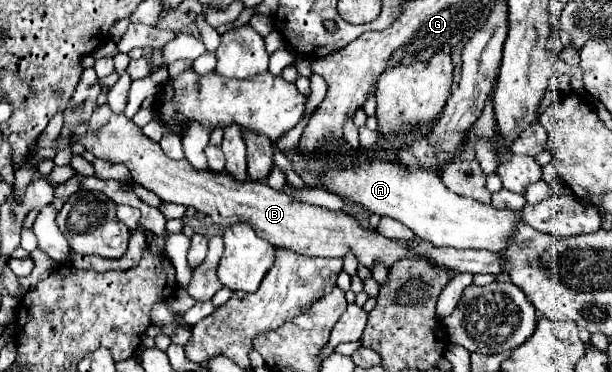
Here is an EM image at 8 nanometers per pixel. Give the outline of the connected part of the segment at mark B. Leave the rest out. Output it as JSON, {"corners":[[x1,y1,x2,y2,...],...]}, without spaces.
{"corners":[[112,114,110,122,96,132,90,132,86,124,80,124,72,130,72,134,96,158,108,160,112,164,124,164,132,172,132,178,136,184,144,186,146,190,152,190,164,202,192,206,198,212,208,214,222,228,230,228,232,224,246,222,256,230,260,238,268,240,270,244,278,248,286,248,302,256,344,258,344,254,352,250,358,262,368,268,372,268,376,260,382,260,386,266,392,266,400,258,418,258,402,242,384,238,376,230,364,230,346,212,332,212,320,206,294,200,286,192,278,192,270,188,266,182,254,184,254,180,244,180,242,184,238,184,238,180,230,180,230,176,226,174,218,174,210,170,196,170,186,158,172,160,162,152,160,144,146,138,142,130,132,120,128,120,124,114,120,116]]}

